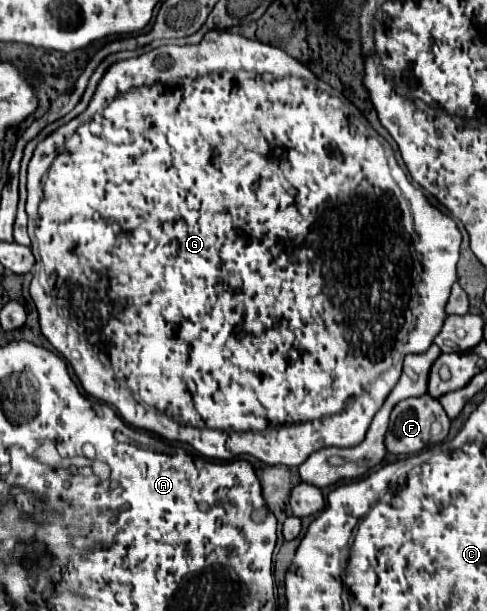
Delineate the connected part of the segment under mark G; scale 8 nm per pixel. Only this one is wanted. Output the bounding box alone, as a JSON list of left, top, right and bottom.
[28,29,462,467]

